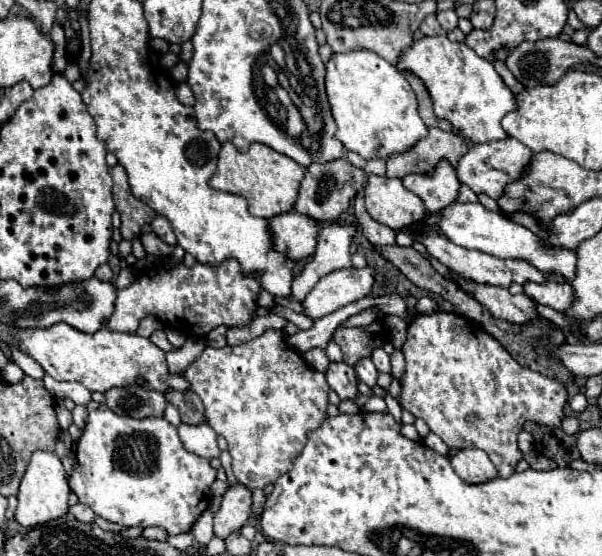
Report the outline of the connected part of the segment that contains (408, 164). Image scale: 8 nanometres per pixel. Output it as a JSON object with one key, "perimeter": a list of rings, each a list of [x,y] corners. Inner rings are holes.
{"perimeter":[[[428,128],[428,136],[418,140],[412,148],[402,154],[392,154],[388,158],[386,176],[404,178],[410,172],[430,174],[438,160],[446,158],[456,166],[458,158],[468,150],[464,140],[454,132],[444,132],[440,128]]]}

